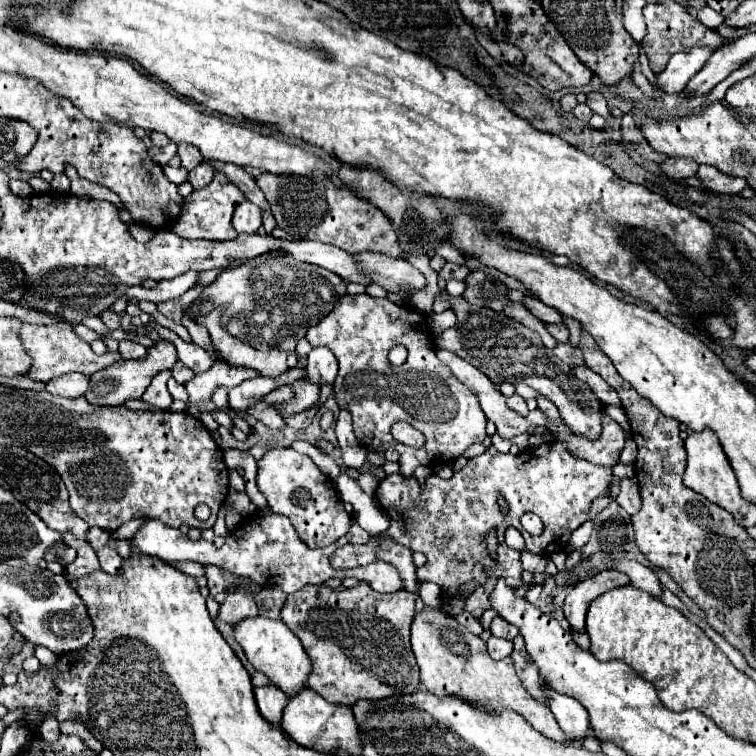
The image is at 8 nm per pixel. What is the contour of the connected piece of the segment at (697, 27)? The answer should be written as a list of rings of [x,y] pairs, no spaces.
[[[671,1],[667,5],[663,5],[663,3],[647,5],[643,9],[643,15],[645,15],[645,23],[647,23],[647,35],[641,41],[641,45],[643,45],[643,49],[645,49],[647,57],[649,57],[649,63],[651,63],[651,71],[653,73],[661,73],[673,53],[679,53],[679,51],[689,49],[689,47],[695,47],[695,45],[705,45],[705,47],[717,49],[723,43],[721,41],[721,35],[717,31],[707,29],[697,17],[693,17],[679,3],[673,3]]]

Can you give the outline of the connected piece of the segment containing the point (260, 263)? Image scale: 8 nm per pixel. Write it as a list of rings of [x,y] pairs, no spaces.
[[[267,253],[241,267],[221,271],[217,279],[203,289],[199,303],[195,303],[187,315],[195,321],[197,315],[221,309],[221,325],[233,337],[247,341],[255,349],[269,345],[293,353],[297,341],[303,339],[305,329],[317,325],[331,313],[339,297],[347,295],[345,285],[347,283],[339,275],[329,273],[327,269],[297,263],[293,257],[287,257],[287,253]]]

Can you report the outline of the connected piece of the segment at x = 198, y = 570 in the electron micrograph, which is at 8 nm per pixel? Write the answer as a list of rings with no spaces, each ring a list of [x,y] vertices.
[[[177,561],[177,563],[169,563],[169,565],[175,567],[175,569],[179,569],[185,575],[191,575],[191,577],[197,577],[197,575],[203,573],[203,565],[193,563],[193,561]]]

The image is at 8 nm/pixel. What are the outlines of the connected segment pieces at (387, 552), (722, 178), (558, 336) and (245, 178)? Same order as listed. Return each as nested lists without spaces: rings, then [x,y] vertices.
[[[383,539],[381,541],[381,549],[379,549],[379,559],[387,561],[393,567],[399,569],[401,581],[405,585],[405,591],[419,589],[419,581],[415,577],[415,565],[413,565],[409,549],[405,549],[403,545],[397,545],[397,543],[389,541],[389,539]]]
[[[701,165],[697,171],[697,177],[703,181],[705,189],[721,195],[737,195],[741,189],[747,187],[747,181],[741,177],[729,177],[721,173],[719,169],[713,169],[709,165]]]
[[[545,325],[547,327],[547,331],[555,337],[555,341],[557,343],[567,343],[569,341],[569,329],[565,327],[565,325]]]
[[[211,161],[211,167],[215,171],[219,171],[219,173],[223,173],[233,185],[237,185],[245,193],[247,201],[251,201],[251,203],[255,203],[255,205],[259,205],[263,209],[269,209],[269,203],[265,201],[265,195],[261,193],[261,189],[257,189],[253,177],[243,167],[221,163],[221,161]]]

